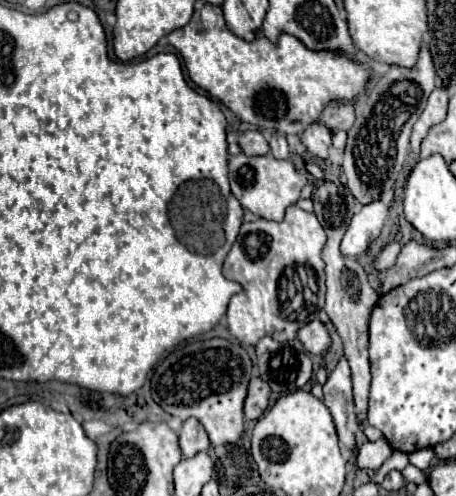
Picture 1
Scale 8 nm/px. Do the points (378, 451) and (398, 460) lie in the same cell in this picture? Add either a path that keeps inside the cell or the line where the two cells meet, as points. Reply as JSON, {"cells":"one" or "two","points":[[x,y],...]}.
{"cells":"two","points":[[378,469],[380,469],[381,466],[390,458],[394,450]]}

